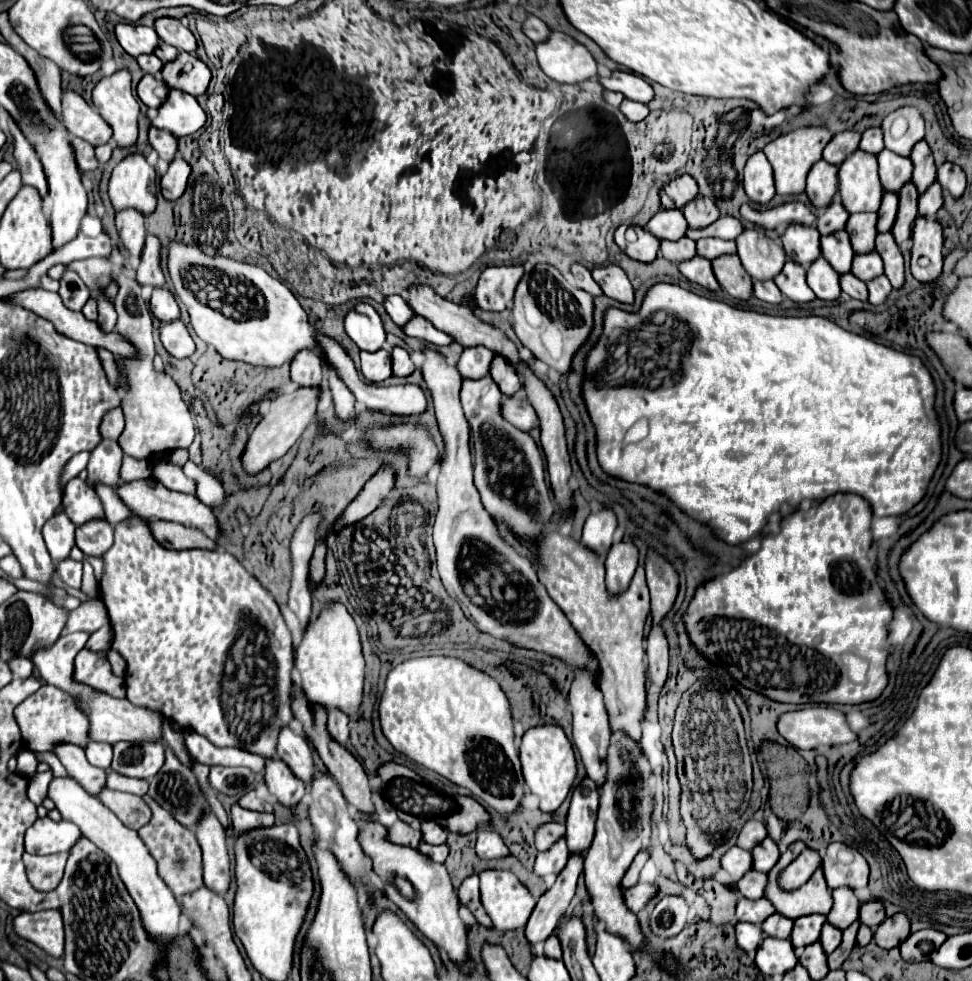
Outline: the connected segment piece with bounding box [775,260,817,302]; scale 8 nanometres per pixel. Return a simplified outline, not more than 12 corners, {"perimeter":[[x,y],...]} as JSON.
{"perimeter":[[787,262],[775,278],[793,302],[811,302],[817,296],[807,284],[807,272]]}

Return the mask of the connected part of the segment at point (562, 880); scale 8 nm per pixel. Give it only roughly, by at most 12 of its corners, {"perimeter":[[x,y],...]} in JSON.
{"perimeter":[[569,856],[525,926],[531,950],[553,934],[575,894],[583,856]]}

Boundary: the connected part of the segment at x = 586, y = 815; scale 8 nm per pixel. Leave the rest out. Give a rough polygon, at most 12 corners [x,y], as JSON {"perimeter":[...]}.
{"perimeter":[[591,780],[575,788],[567,814],[571,854],[589,850],[599,790]]}

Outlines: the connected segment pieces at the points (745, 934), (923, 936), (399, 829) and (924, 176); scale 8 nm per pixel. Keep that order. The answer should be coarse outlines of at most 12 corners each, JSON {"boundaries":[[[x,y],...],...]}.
{"boundaries":[[[737,922],[737,944],[745,952],[755,952],[763,940],[759,924]],[[919,930],[899,948],[907,962],[929,960],[947,940],[939,930]],[[397,820],[387,828],[393,844],[417,848],[421,832]],[[921,140],[911,154],[913,184],[923,194],[937,178],[929,144]]]}

